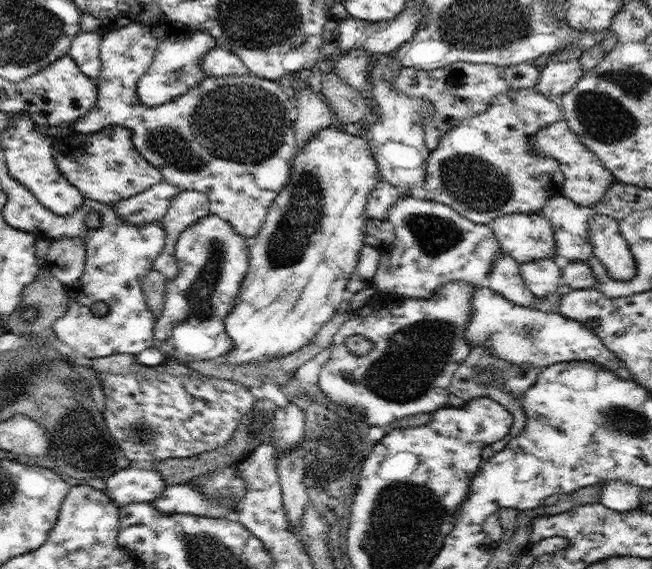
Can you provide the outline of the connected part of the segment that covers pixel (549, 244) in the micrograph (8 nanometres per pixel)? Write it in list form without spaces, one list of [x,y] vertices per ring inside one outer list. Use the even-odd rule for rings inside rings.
[[[515,213],[500,216],[488,226],[494,231],[503,252],[510,255],[519,265],[522,262],[538,260],[539,258],[553,259],[557,244],[555,243],[554,229],[551,227],[550,220],[536,214]]]

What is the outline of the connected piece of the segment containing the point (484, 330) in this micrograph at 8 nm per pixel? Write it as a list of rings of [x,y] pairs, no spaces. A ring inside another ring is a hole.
[[[476,287],[471,296],[471,315],[465,330],[468,343],[483,344],[498,358],[516,366],[531,364],[544,369],[556,363],[586,361],[627,376],[623,362],[602,344],[602,341],[582,323],[560,313],[543,312],[539,307],[526,307],[506,300],[490,288]]]

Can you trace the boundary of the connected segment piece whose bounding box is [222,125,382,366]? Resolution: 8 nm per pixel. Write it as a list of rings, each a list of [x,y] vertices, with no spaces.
[[[333,125],[319,130],[317,135],[310,137],[308,144],[295,154],[290,181],[275,198],[276,200],[270,206],[260,232],[253,237],[253,243],[249,245],[248,272],[246,278],[242,280],[242,288],[238,291],[236,304],[232,312],[225,318],[225,329],[233,344],[231,351],[226,356],[222,356],[227,364],[232,364],[232,366],[255,364],[256,362],[263,364],[263,362],[259,362],[263,358],[288,356],[288,354],[292,354],[310,343],[314,336],[317,336],[320,332],[320,329],[335,316],[340,307],[343,306],[342,296],[347,289],[348,280],[350,280],[354,269],[357,267],[361,248],[365,245],[366,222],[364,220],[364,210],[366,210],[366,204],[368,204],[370,191],[376,188],[381,181],[382,175],[378,171],[378,161],[374,161],[374,153],[372,153],[368,141],[364,141],[361,136],[346,133],[346,131]]]

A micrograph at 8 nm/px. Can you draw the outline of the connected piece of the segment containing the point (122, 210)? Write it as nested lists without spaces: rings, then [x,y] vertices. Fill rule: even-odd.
[[[162,180],[140,194],[120,200],[114,205],[114,211],[118,213],[118,219],[134,226],[161,222],[178,193],[178,187]]]

